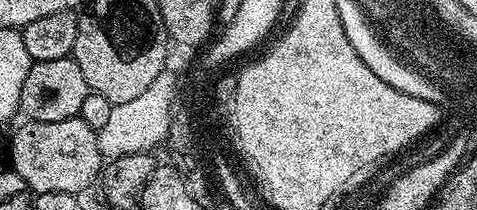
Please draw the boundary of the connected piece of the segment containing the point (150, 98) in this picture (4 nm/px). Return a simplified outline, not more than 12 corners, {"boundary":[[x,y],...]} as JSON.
{"boundary":[[175,75],[114,104],[97,133],[104,160],[154,152],[173,131]]}

